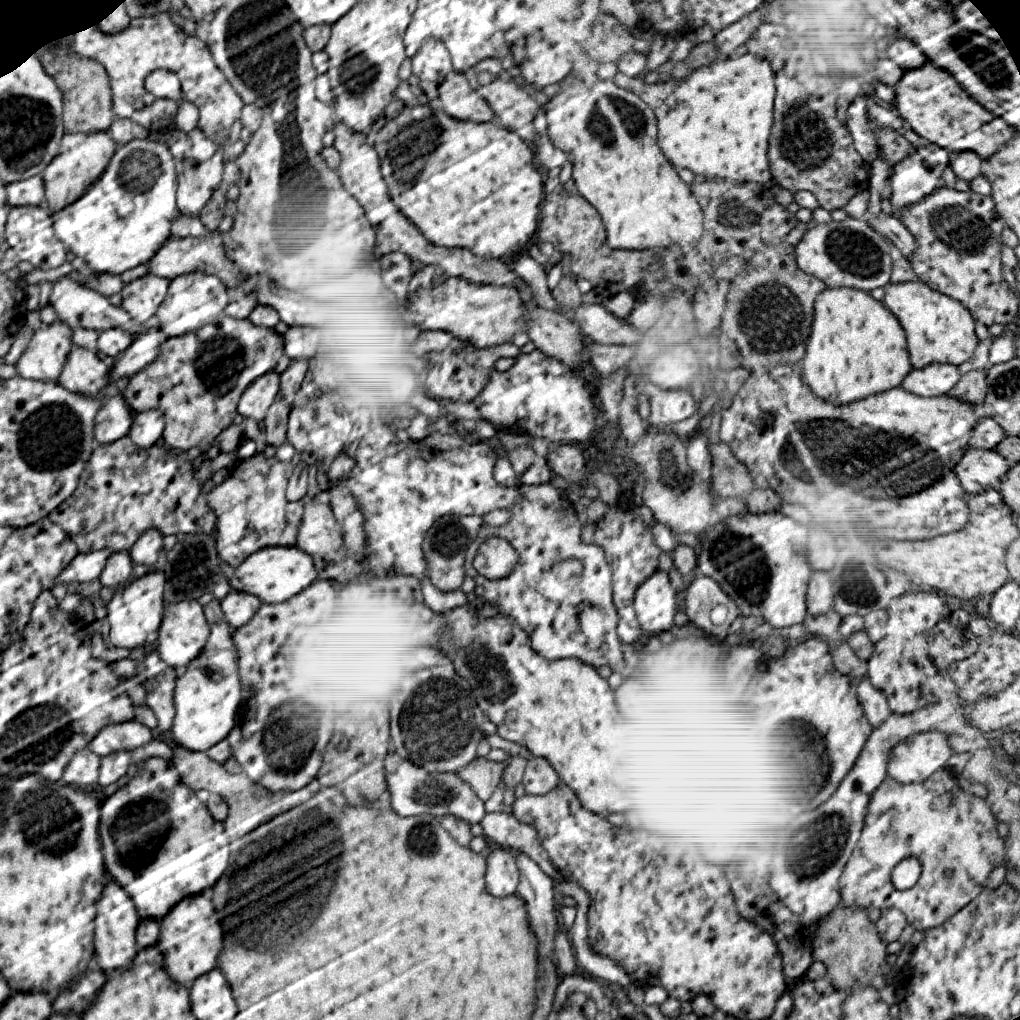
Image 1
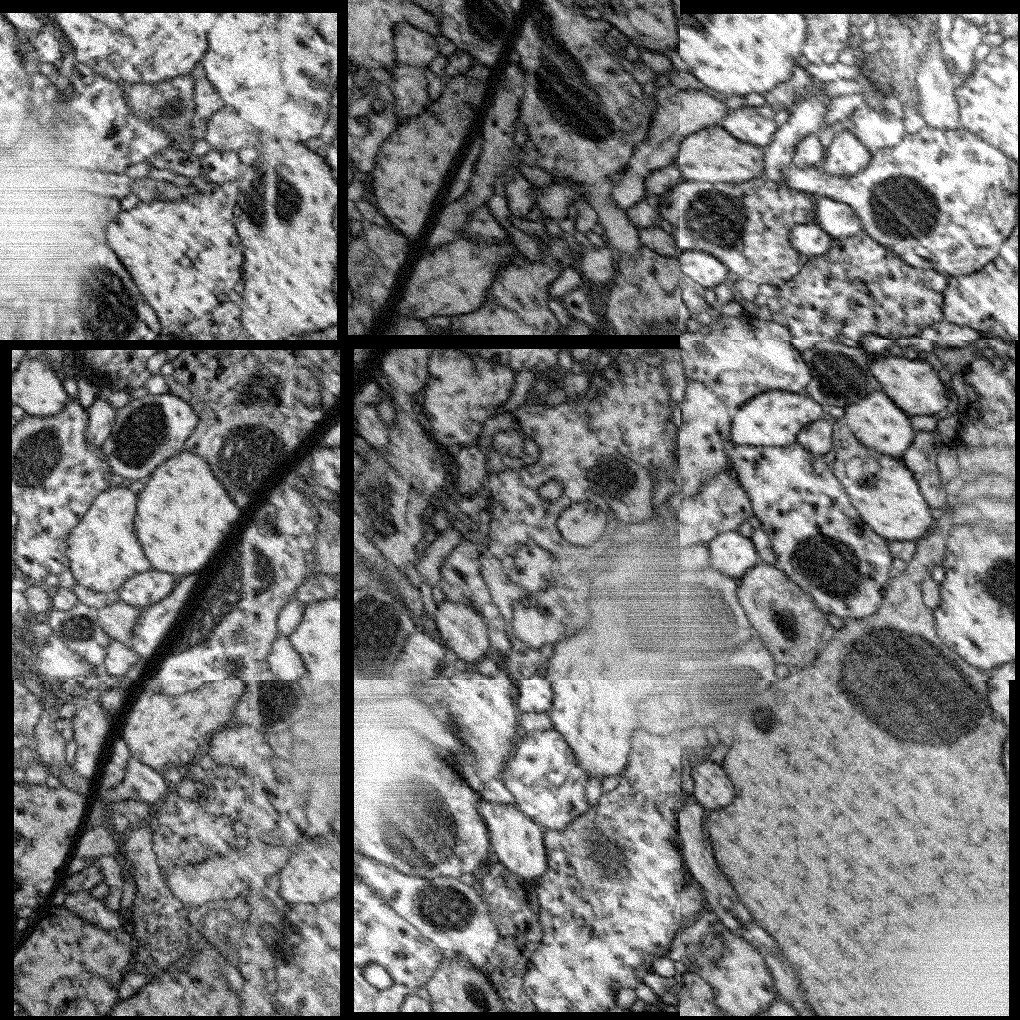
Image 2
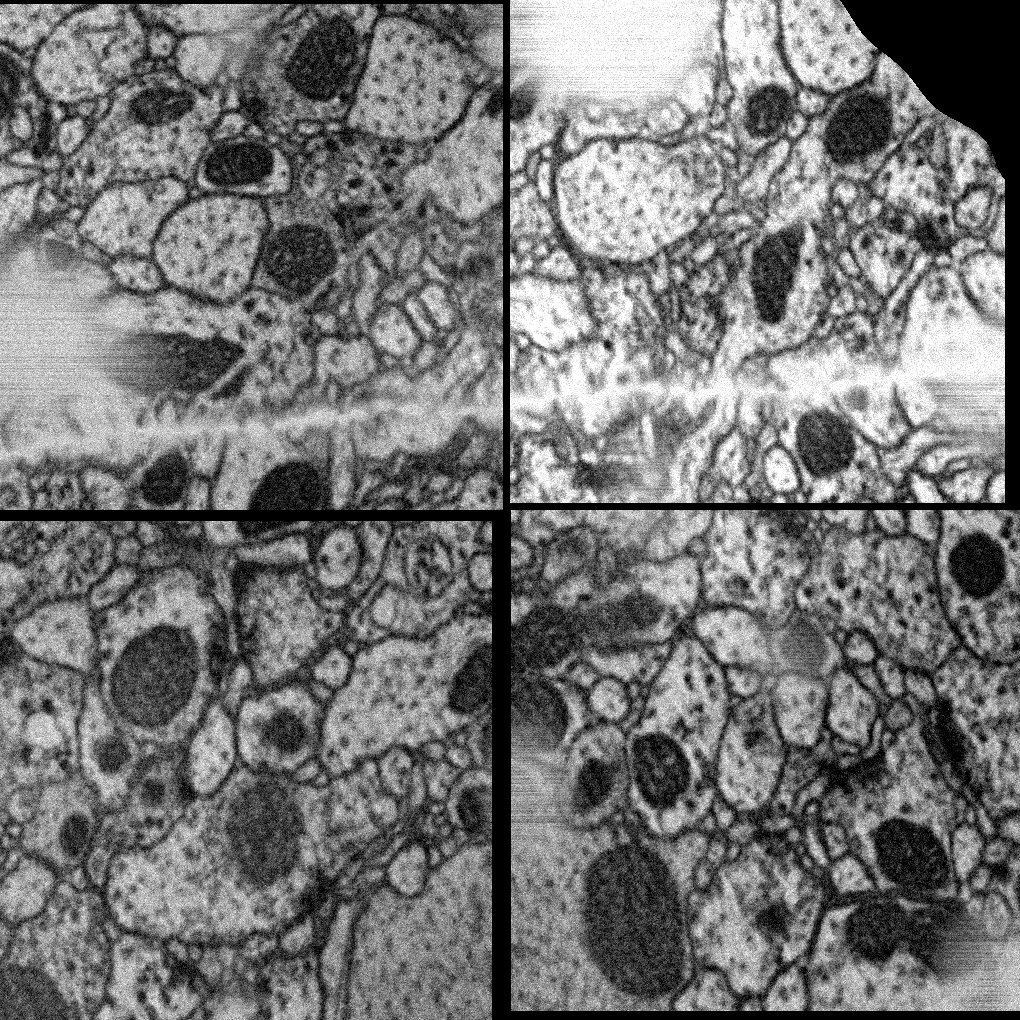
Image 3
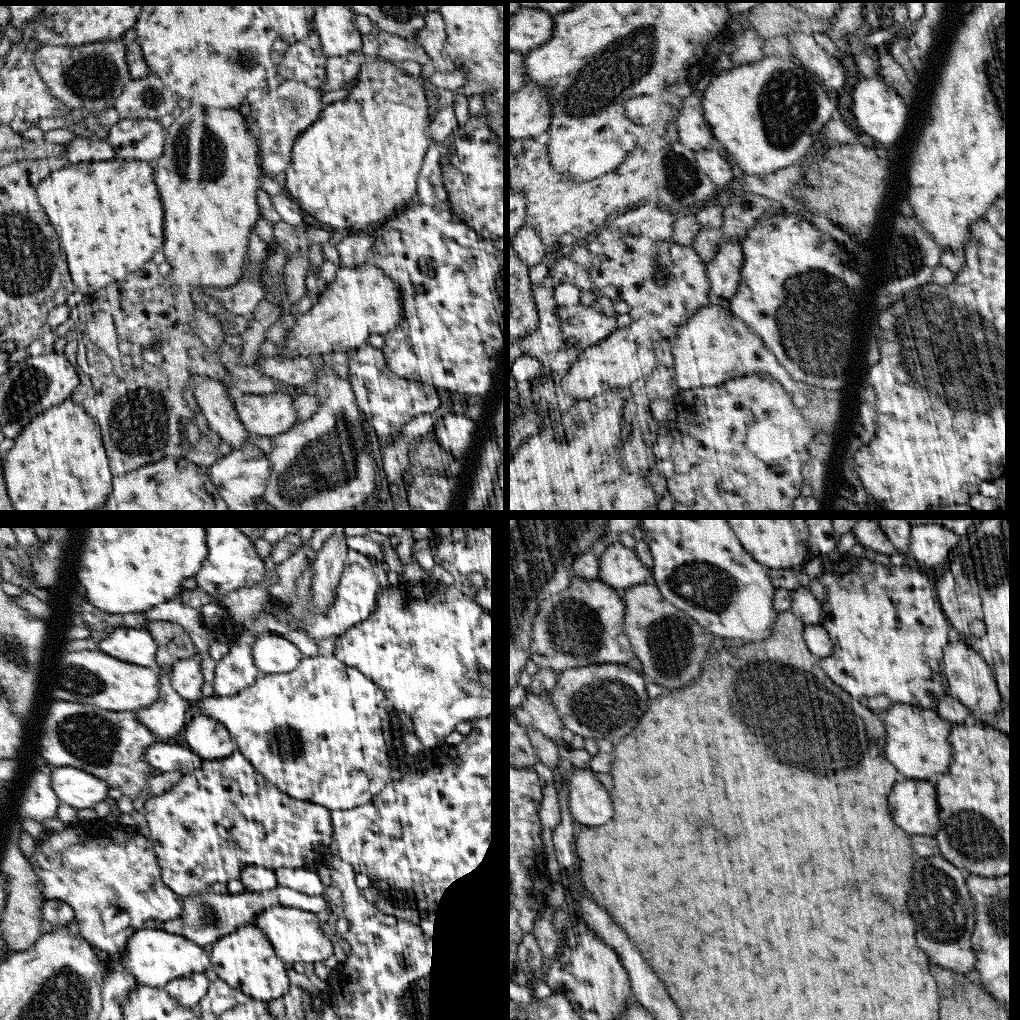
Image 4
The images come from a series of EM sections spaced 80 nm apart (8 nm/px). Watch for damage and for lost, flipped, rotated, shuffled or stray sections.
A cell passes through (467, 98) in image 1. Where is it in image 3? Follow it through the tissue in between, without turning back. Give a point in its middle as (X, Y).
(664, 121)

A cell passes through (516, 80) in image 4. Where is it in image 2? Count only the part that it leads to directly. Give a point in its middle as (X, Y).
(118, 620)

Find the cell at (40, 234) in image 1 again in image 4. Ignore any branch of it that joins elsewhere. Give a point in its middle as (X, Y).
(234, 565)

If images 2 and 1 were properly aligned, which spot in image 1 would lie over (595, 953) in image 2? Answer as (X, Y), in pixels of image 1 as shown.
(705, 956)

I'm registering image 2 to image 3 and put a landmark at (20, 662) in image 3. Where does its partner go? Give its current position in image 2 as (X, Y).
(313, 913)

